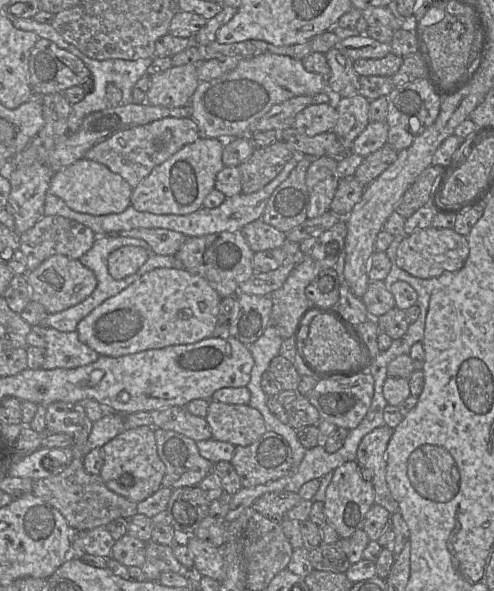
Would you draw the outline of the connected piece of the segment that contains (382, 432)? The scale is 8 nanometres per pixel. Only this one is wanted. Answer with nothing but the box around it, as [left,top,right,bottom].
[356,425,400,514]

